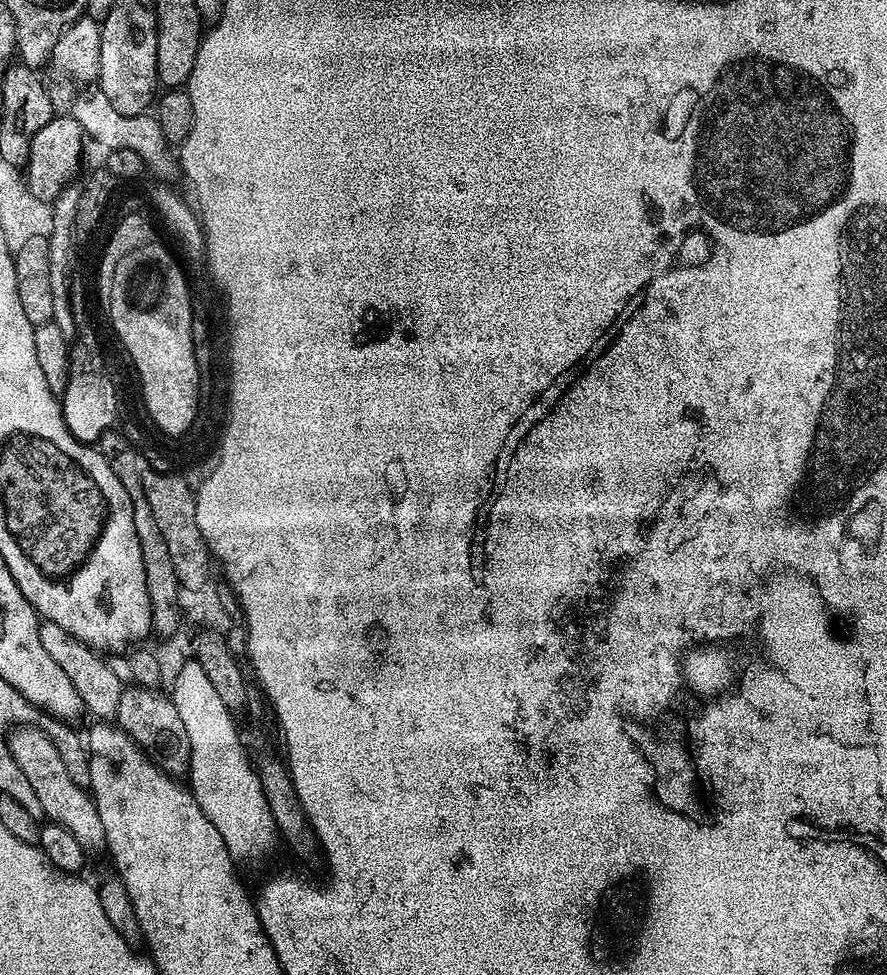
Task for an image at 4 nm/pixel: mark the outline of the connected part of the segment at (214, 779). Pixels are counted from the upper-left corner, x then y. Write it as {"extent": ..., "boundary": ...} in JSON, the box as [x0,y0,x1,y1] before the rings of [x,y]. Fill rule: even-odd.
{"extent":[170,658,277,862],"boundary":[[[195,658],[187,659],[184,662],[178,676],[171,684],[170,697],[180,715],[190,744],[188,786],[192,789],[195,801],[198,802],[198,806],[201,807],[206,818],[214,823],[218,834],[222,835],[233,861],[241,862],[240,860],[254,860],[260,857],[264,850],[270,849],[273,842],[277,841],[275,822],[247,747],[233,722],[235,719],[225,703],[222,702],[222,698],[215,692],[210,678],[207,677]]]}

